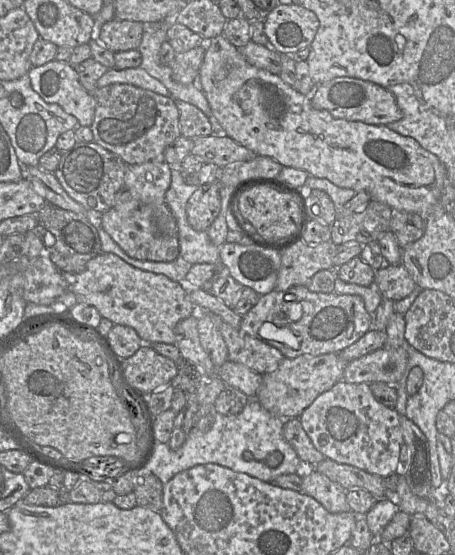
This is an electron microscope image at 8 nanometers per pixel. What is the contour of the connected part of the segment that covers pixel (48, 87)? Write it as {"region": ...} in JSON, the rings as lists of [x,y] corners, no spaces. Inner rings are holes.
{"region":[[[56,59],[28,72],[32,88],[41,98],[57,104],[74,116],[81,126],[90,127],[94,120],[95,100],[79,81],[69,62]]]}

